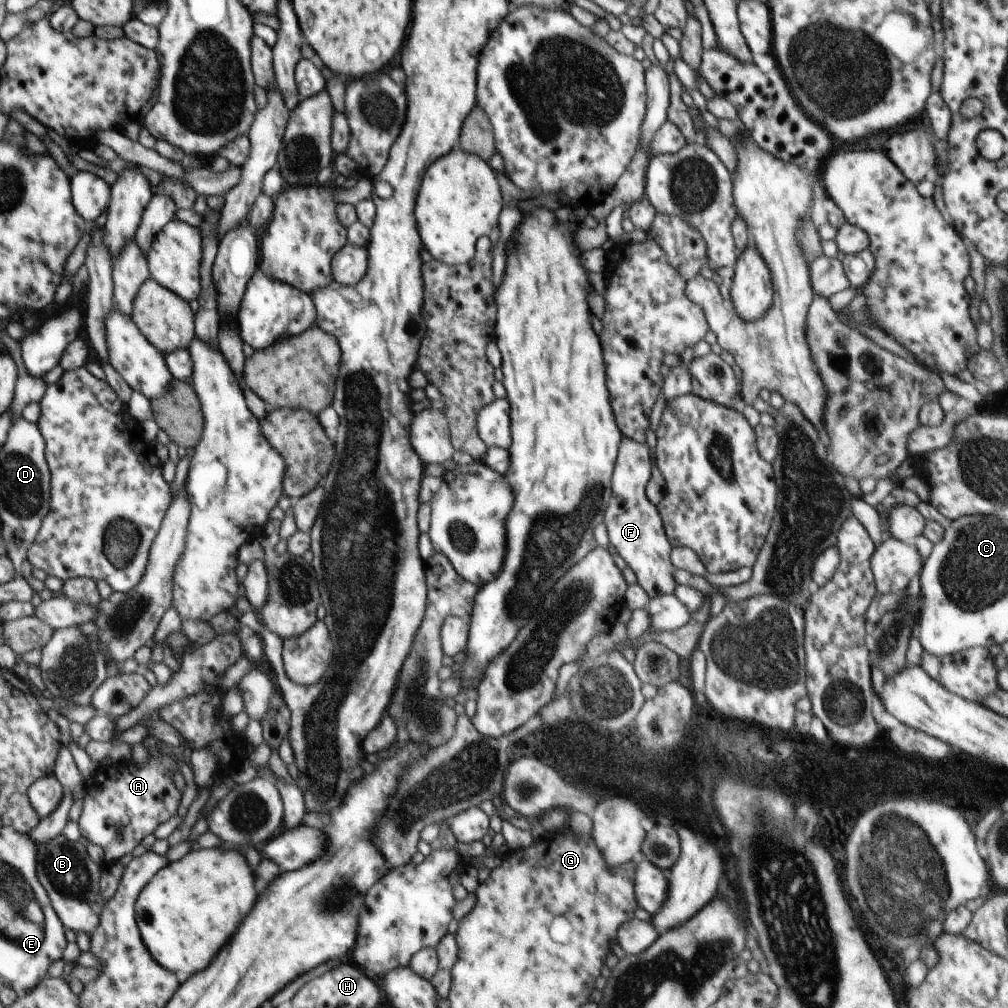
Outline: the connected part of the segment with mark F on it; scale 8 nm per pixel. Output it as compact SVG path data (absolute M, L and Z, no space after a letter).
M628 437L621 438L617 461L611 478L612 498L608 503L604 520L609 542L625 560L640 585L650 598L675 592L675 566L671 561L672 545L664 530L657 506L646 497L645 488L652 476L653 450L646 443Z

